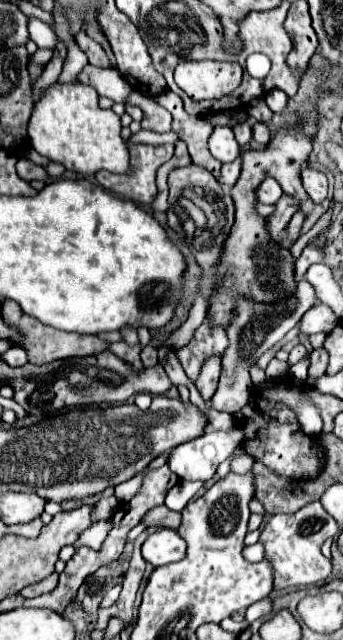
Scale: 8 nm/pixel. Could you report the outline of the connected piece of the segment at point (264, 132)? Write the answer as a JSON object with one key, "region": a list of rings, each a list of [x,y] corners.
{"region":[[[254,122],[254,140],[256,142],[260,142],[260,144],[268,144],[270,140],[272,140],[272,132],[270,132],[270,128],[268,128],[268,124],[264,124],[264,122]]]}

